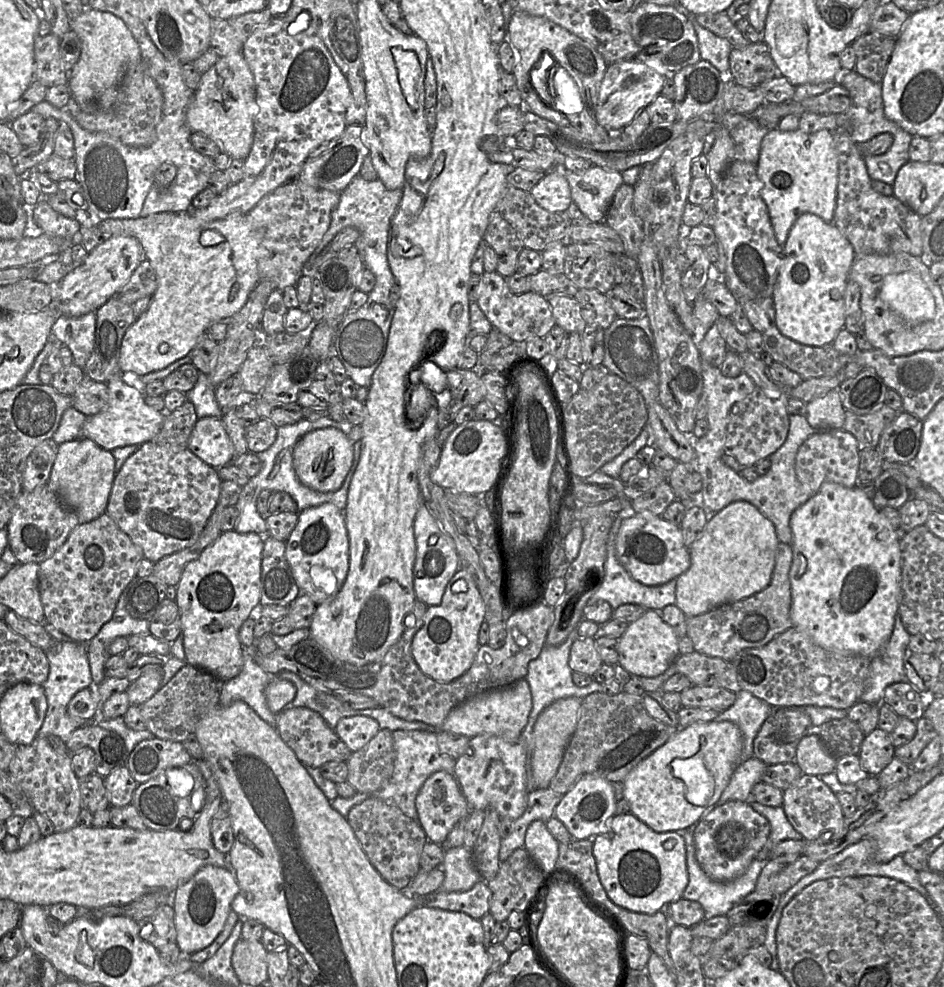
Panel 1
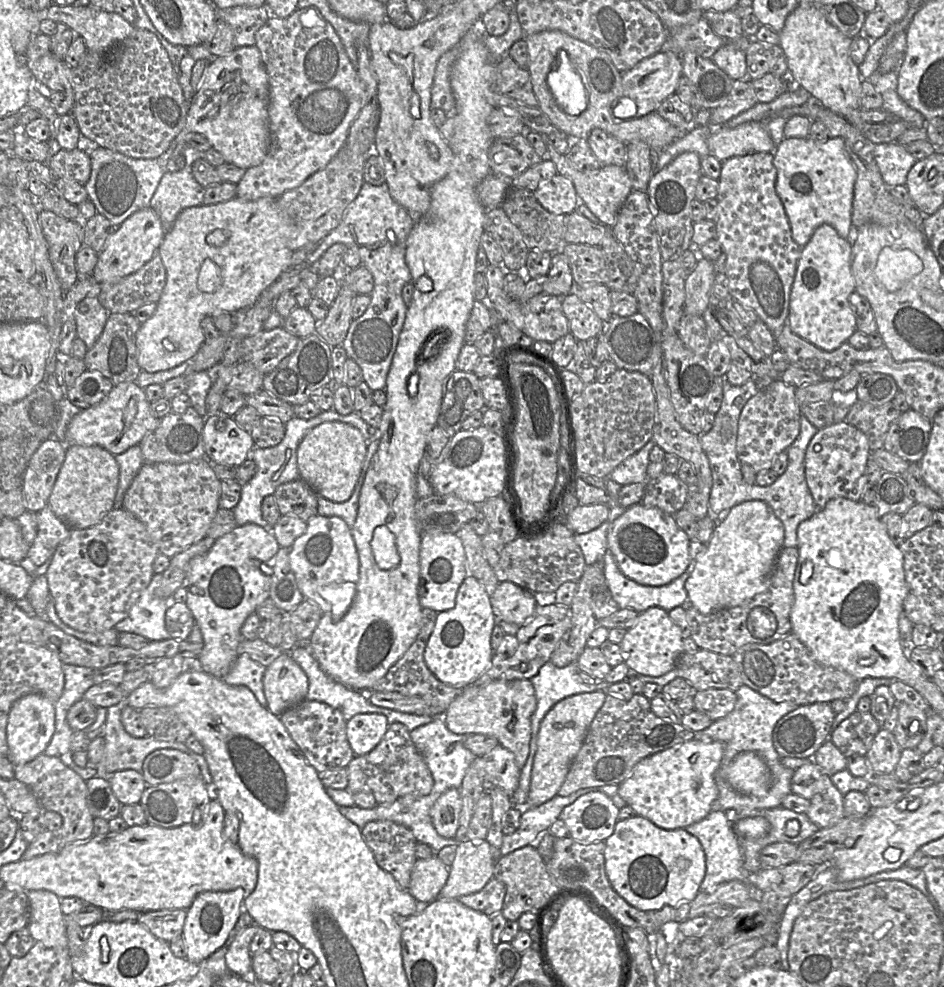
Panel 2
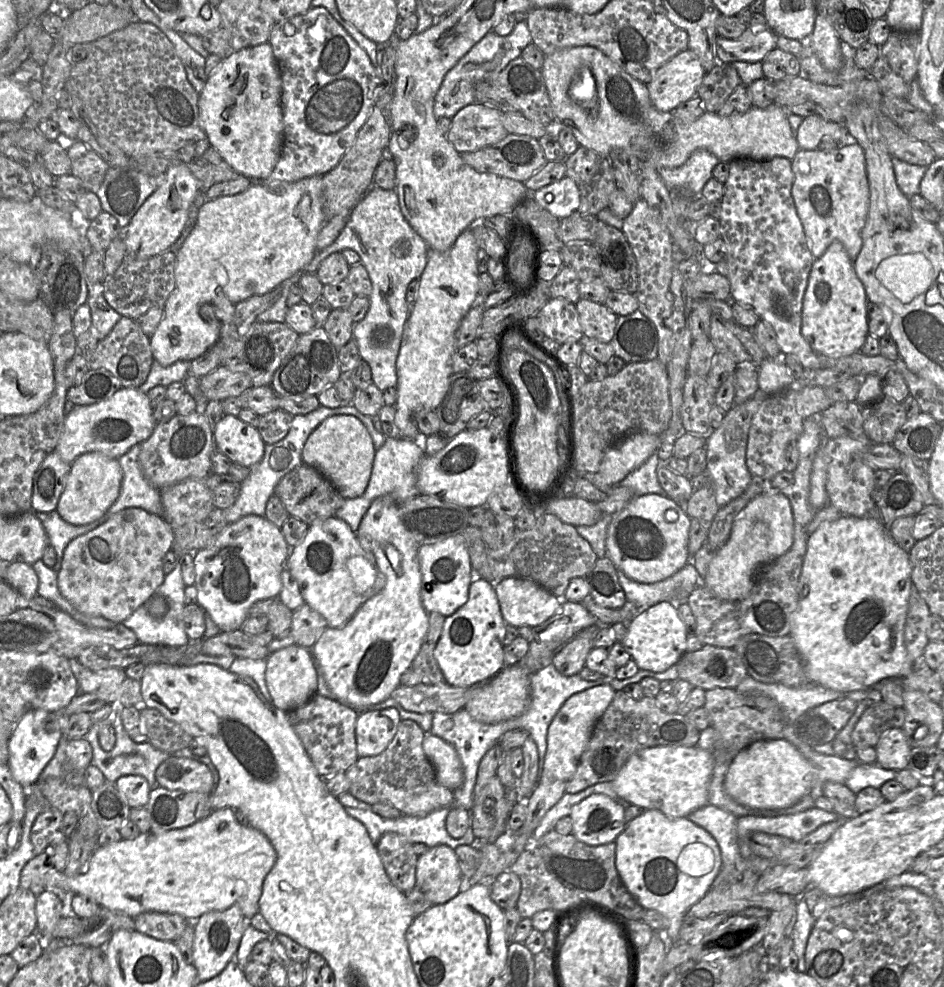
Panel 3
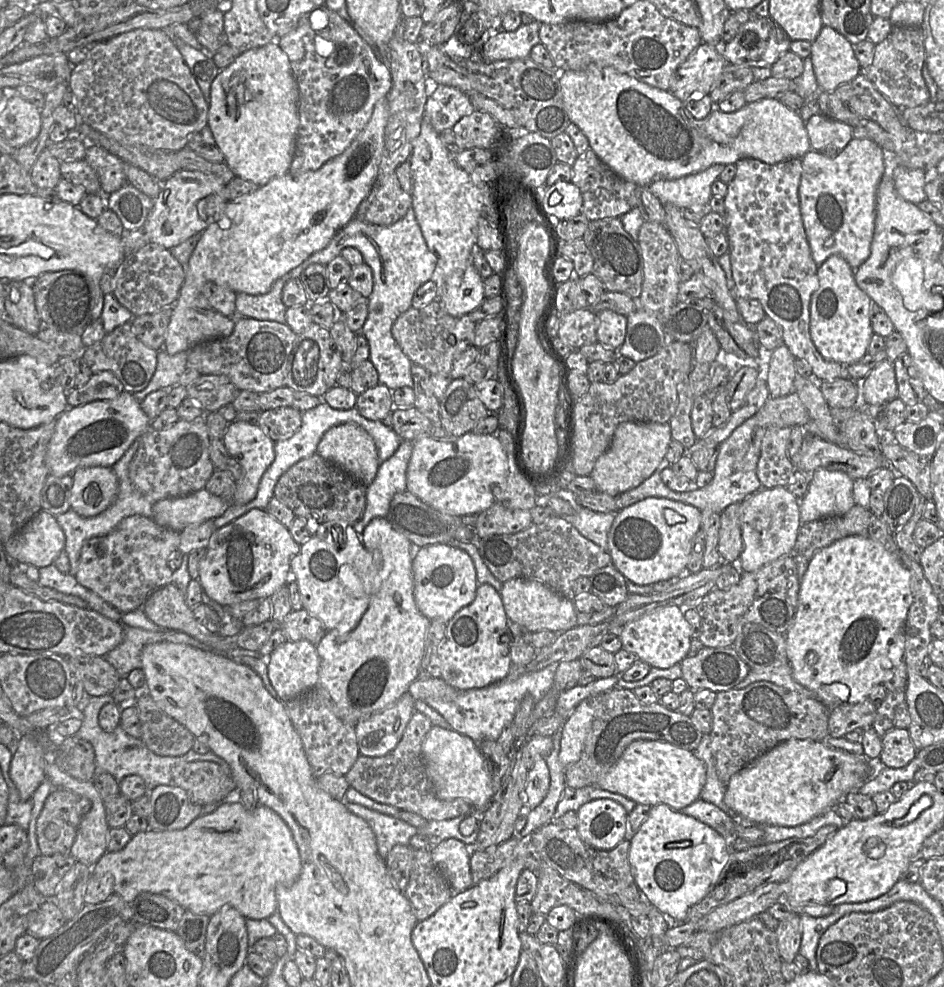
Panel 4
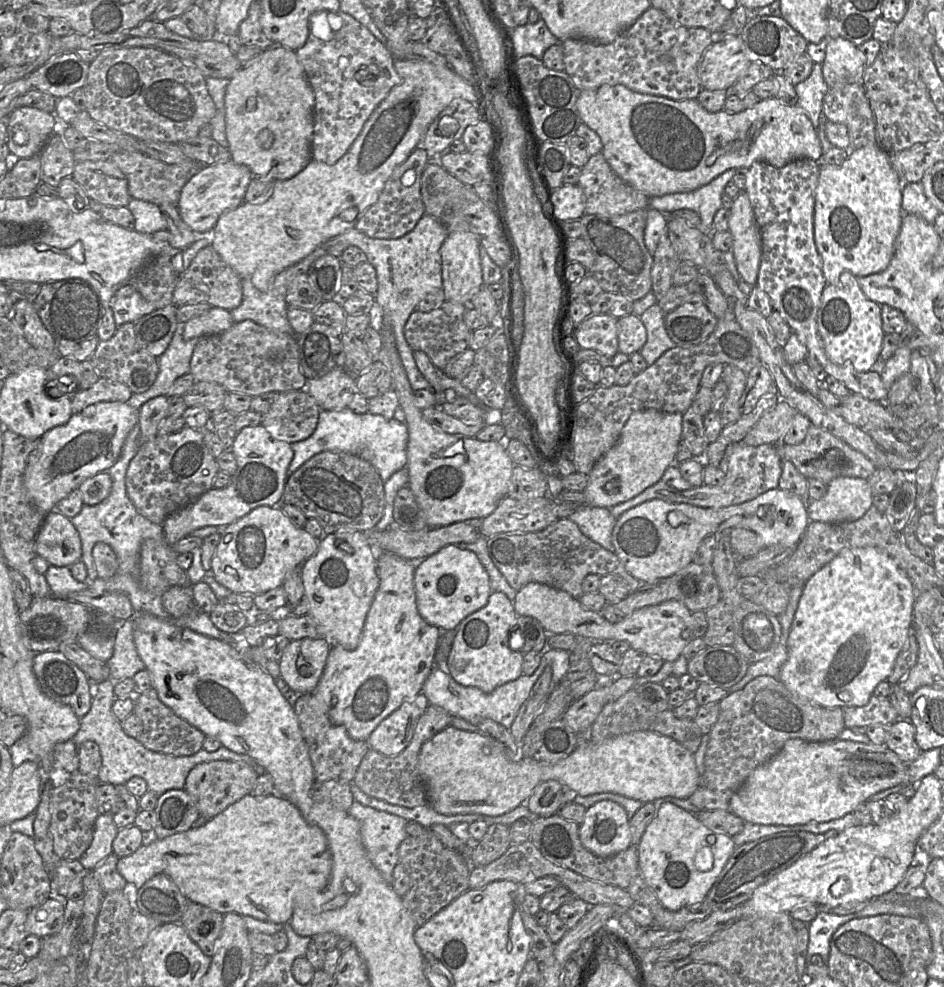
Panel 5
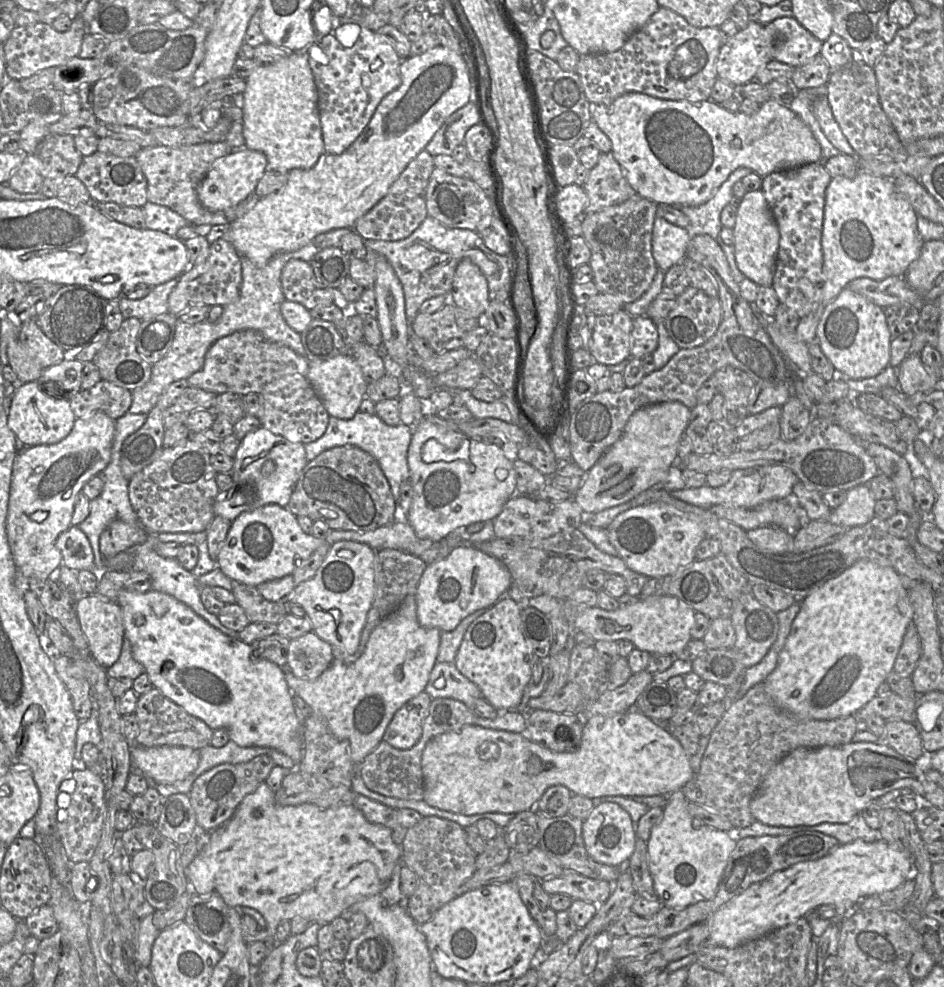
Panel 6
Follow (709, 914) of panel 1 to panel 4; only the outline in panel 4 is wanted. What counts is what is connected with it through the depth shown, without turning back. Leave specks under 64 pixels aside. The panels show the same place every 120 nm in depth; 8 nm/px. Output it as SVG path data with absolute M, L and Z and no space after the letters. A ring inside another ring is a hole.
M702 798L695 800L680 811L713 828L724 838L728 849L732 849L737 835L731 814Z

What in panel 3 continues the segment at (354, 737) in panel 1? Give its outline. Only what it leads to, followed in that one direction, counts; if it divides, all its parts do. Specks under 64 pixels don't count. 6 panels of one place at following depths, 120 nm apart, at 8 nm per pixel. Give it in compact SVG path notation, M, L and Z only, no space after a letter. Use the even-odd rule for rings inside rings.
M395 707L360 712L355 725L358 757L382 753L393 739L401 721Z

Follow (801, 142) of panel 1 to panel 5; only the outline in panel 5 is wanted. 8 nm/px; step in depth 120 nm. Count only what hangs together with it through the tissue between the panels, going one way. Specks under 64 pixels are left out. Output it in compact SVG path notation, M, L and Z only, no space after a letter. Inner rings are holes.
M877 143L851 150L849 157L840 165L820 164L820 177L815 191L814 238L826 284L836 285L844 271L861 277L882 272L889 266L904 215L903 185L904 181L891 165L890 153Z

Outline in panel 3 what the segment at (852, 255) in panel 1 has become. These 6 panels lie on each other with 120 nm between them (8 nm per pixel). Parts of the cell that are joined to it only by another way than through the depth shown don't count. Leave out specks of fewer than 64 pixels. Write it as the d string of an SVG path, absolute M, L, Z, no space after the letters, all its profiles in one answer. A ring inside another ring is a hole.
M833 241L822 256L813 262L803 297L801 333L817 354L830 357L849 356L859 352L868 335L867 295L856 275L853 261L840 241Z

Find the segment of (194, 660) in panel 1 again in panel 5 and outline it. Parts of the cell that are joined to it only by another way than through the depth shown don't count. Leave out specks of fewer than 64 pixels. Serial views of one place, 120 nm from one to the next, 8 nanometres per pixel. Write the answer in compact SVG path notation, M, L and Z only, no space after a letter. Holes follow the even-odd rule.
M259 506L219 532L222 537L210 572L219 584L243 595L260 595L281 587L289 573L317 552L321 540L295 526L280 506Z

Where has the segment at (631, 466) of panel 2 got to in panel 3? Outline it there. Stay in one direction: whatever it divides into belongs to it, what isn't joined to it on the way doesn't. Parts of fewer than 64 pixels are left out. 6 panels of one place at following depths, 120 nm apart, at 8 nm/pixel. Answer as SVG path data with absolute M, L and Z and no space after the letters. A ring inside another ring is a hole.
M656 451L645 463L628 474L618 485L631 489L635 496L646 494L665 495L657 478L657 469L662 464Z

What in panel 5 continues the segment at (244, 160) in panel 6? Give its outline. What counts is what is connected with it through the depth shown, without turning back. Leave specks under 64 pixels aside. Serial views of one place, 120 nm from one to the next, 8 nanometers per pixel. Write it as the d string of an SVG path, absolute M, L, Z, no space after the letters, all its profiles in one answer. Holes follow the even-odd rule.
M231 159L226 162L203 166L181 190L176 207L182 220L194 232L210 231L221 215L244 202L246 189L253 178L254 176L247 166L237 164Z

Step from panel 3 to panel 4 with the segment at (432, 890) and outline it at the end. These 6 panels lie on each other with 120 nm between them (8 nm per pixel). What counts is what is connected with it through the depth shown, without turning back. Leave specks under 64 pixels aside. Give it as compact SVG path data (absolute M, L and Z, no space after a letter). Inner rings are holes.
M450 838L436 845L430 845L429 848L433 861L442 870L454 893L463 892L473 885L470 846Z

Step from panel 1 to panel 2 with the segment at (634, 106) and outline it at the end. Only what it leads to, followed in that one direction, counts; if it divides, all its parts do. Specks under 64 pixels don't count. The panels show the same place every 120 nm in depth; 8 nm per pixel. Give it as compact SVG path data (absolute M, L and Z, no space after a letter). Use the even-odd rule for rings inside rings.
M672 51L659 52L640 61L632 69L622 72L622 96L632 100L636 106L633 118L640 118L655 112L661 103L675 94L680 78L683 76L681 57Z

